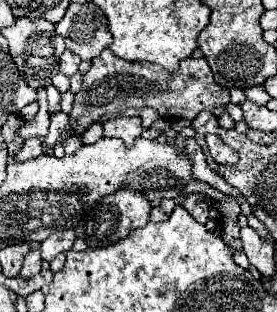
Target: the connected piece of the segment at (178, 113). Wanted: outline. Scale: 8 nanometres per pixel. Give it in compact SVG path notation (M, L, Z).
M105 49L99 57L91 61L91 69L83 75L83 87L75 93L73 109L69 113L67 131L59 135L55 143L55 153L63 153L63 141L67 137L83 137L83 133L97 123L107 113L123 113L129 107L153 107L165 119L195 119L201 111L209 111L219 117L229 103L229 89L213 81L213 73L207 61L187 57L181 61L181 67L175 73L165 71L159 65L151 63L131 63L115 57Z

